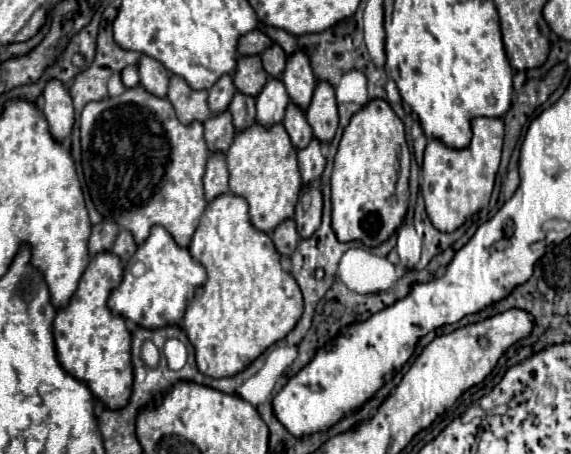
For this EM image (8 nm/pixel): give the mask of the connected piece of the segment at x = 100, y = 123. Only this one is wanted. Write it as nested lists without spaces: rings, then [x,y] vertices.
[[[136,86],[116,98],[86,104],[80,118],[80,136],[84,178],[102,218],[112,218],[120,228],[130,230],[138,244],[146,240],[154,224],[162,224],[180,246],[188,246],[190,236],[194,234],[194,228],[206,208],[202,176],[206,170],[208,148],[202,136],[202,124],[182,124],[168,98],[158,98],[142,86]]]

